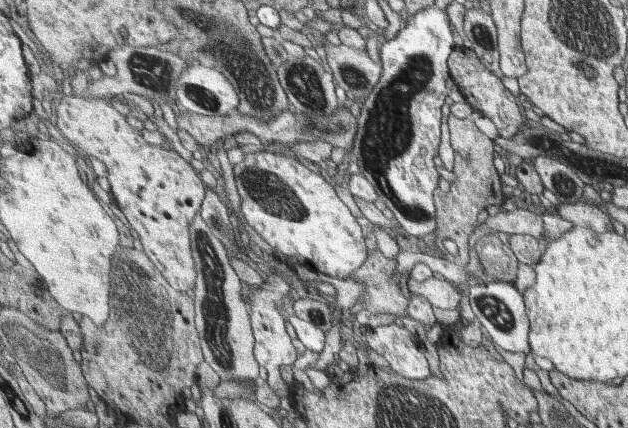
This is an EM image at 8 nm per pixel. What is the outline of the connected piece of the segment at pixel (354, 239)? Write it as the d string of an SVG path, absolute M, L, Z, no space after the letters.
M268 149L244 154L244 160L234 166L234 172L244 208L241 212L246 222L279 252L307 264L319 277L350 279L352 273L356 273L367 262L369 254L363 226L354 218L351 208L338 198L330 180L321 172L306 168L303 162L298 162L291 154L270 152Z

